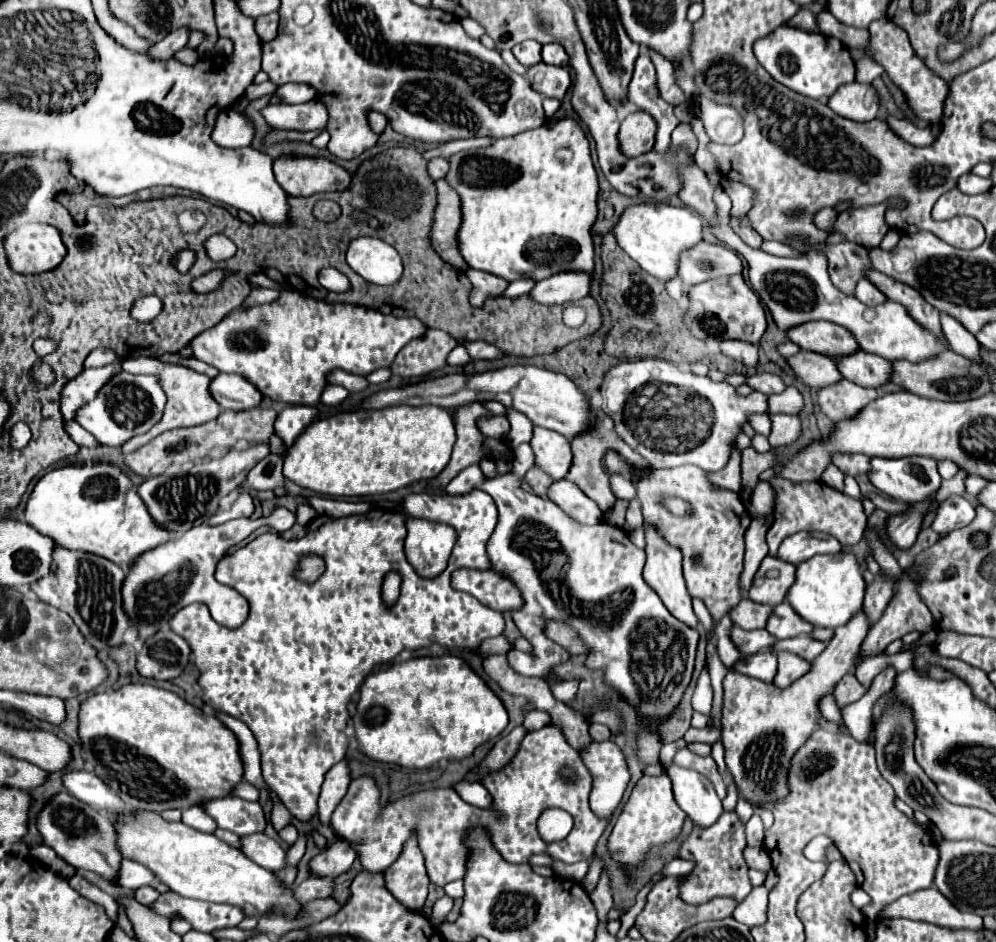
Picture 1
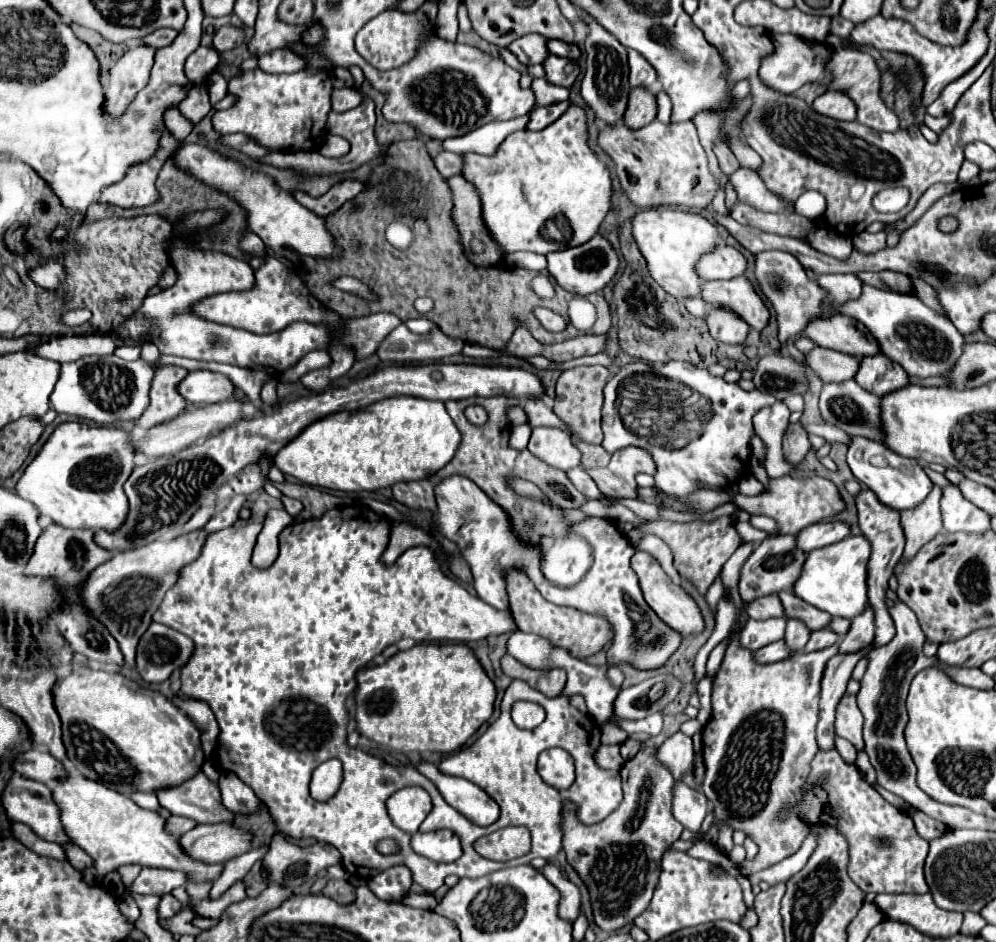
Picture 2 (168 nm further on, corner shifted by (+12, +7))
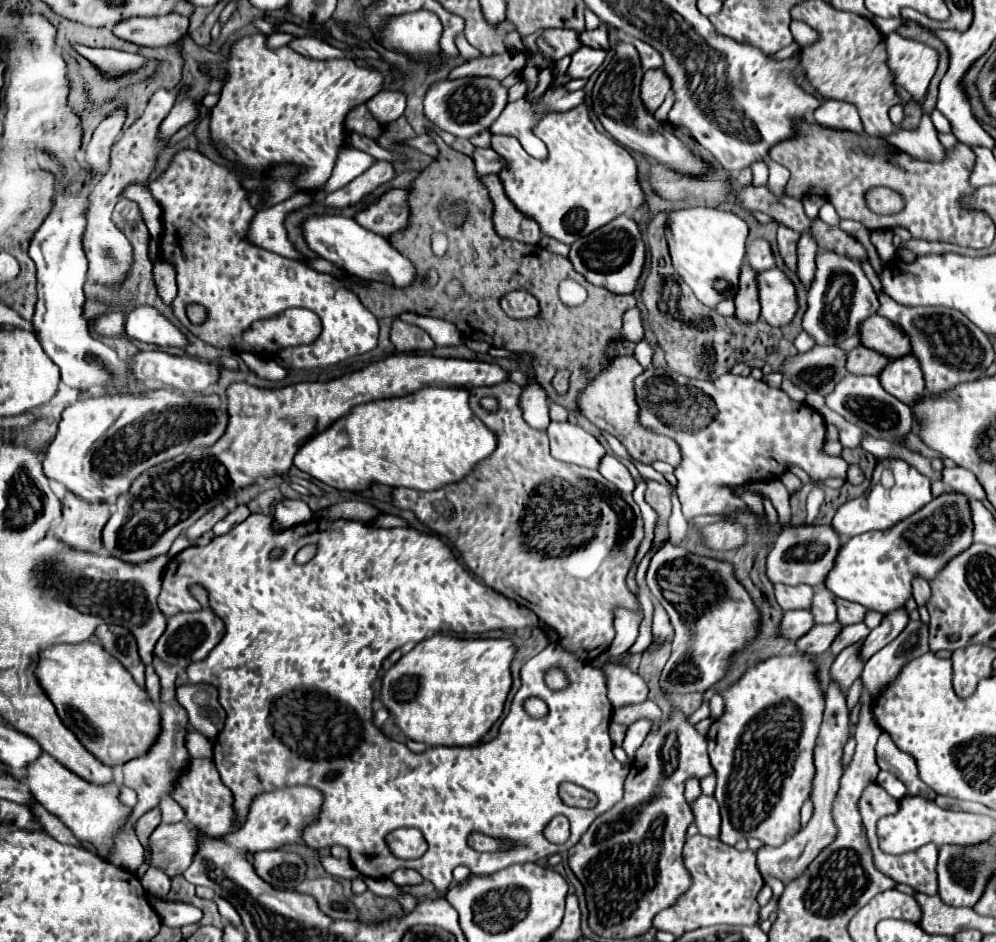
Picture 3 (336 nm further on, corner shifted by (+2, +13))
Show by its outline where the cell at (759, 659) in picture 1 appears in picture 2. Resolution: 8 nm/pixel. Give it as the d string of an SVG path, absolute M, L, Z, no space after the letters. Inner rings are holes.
M785 640L781 642L775 642L775 644L769 644L765 648L761 648L759 652L755 652L755 660L761 662L761 664L769 664L769 662L779 662L783 658L789 658L791 656L791 650L787 648Z

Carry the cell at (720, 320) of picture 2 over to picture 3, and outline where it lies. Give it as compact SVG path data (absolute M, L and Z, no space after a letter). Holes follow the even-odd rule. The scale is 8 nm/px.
M749 266L741 268L739 276L739 290L733 298L735 302L735 318L741 324L753 324L759 320L759 302L757 302L757 284L753 278L757 276L755 270L749 270Z

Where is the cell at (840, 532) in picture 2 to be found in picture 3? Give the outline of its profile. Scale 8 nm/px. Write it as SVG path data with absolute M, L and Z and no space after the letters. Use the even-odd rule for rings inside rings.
M877 458L875 468L873 468L873 480L871 480L871 486L869 486L867 494L861 496L861 498L849 500L847 504L843 504L837 510L837 514L833 516L833 530L843 540L853 538L853 536L863 534L863 532L869 532L869 530L885 530L885 528L897 524L899 520L905 520L913 512L921 510L925 504L929 504L929 500L933 500L933 494L931 494L931 480L927 476L923 476L921 472L917 472L913 466L909 466L903 460ZM883 468L893 470L893 476L895 476L895 486L893 488L883 488L881 486Z

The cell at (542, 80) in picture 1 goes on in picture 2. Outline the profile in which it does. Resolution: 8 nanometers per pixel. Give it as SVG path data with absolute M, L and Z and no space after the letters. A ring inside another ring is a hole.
M549 56L545 62L545 72L547 72L547 80L551 84L557 84L557 86L573 86L573 82L577 80L577 76L581 74L579 66L575 60L569 60L569 58L561 58L561 56Z

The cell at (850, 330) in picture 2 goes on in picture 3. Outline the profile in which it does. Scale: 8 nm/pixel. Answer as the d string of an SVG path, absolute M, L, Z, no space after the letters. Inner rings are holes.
M881 316L865 318L859 326L859 340L863 346L877 350L879 354L885 354L887 358L897 358L909 354L909 338L905 338L905 332L897 328L893 322Z

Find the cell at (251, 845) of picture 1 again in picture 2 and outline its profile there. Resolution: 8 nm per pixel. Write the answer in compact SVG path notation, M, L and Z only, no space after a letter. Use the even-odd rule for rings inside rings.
M197 824L193 830L179 838L187 848L187 856L207 864L223 864L229 858L251 850L251 834L235 828L233 824Z

